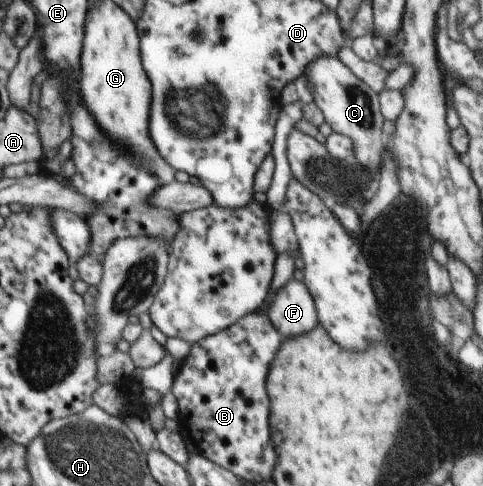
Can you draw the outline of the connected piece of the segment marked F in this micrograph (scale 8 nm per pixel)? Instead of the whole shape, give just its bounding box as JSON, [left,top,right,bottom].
[267,276,319,339]

